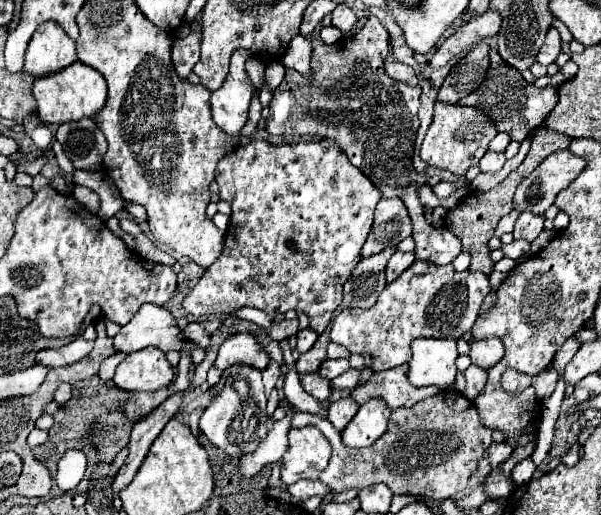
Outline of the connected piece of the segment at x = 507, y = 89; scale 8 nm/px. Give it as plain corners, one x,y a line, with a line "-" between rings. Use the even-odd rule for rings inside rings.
492,50
490,52
490,68
488,68
486,78
482,80
482,86
478,90
474,90
472,94
468,94
466,98
462,98
458,104
482,110
494,122
498,132
506,132
506,134
510,134
512,140
522,142
548,116
548,112
556,106
556,102
558,102
556,88
552,88
552,86
536,88
534,84
526,82
518,70
514,70
512,66
502,62
502,58
496,50

